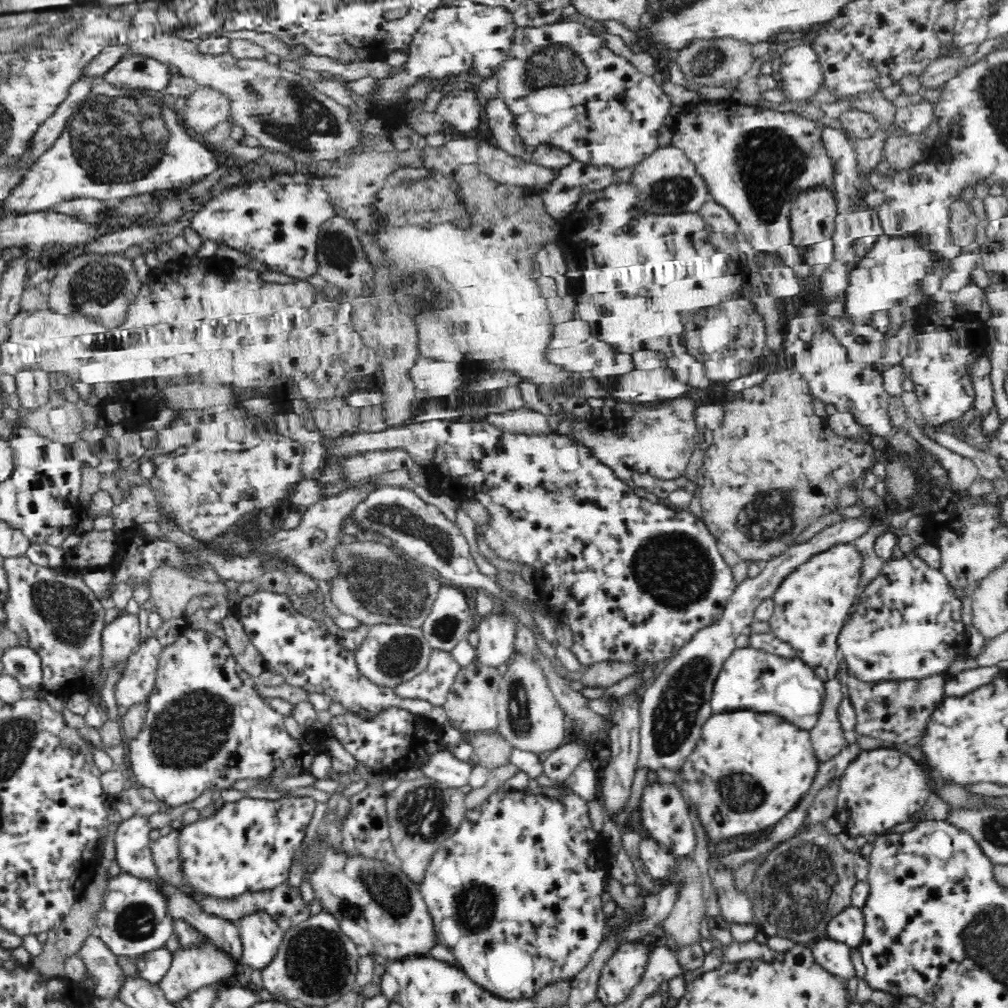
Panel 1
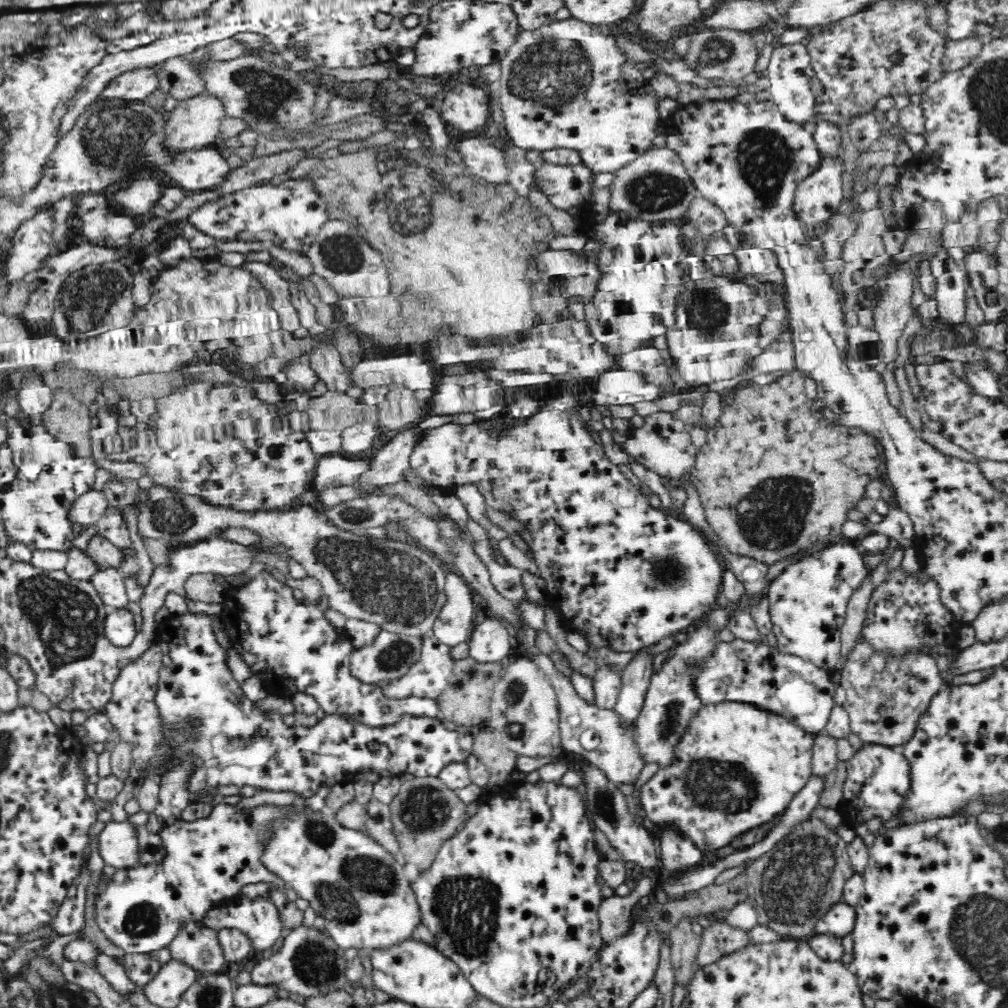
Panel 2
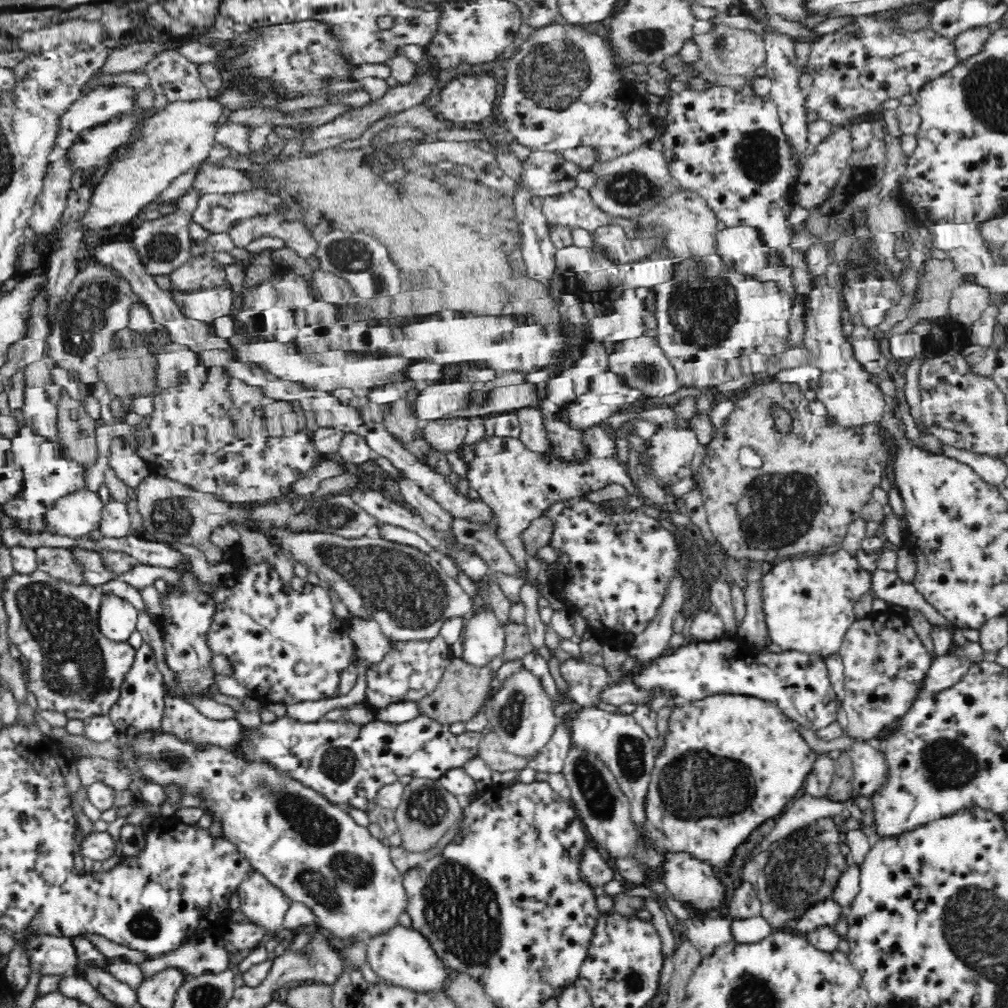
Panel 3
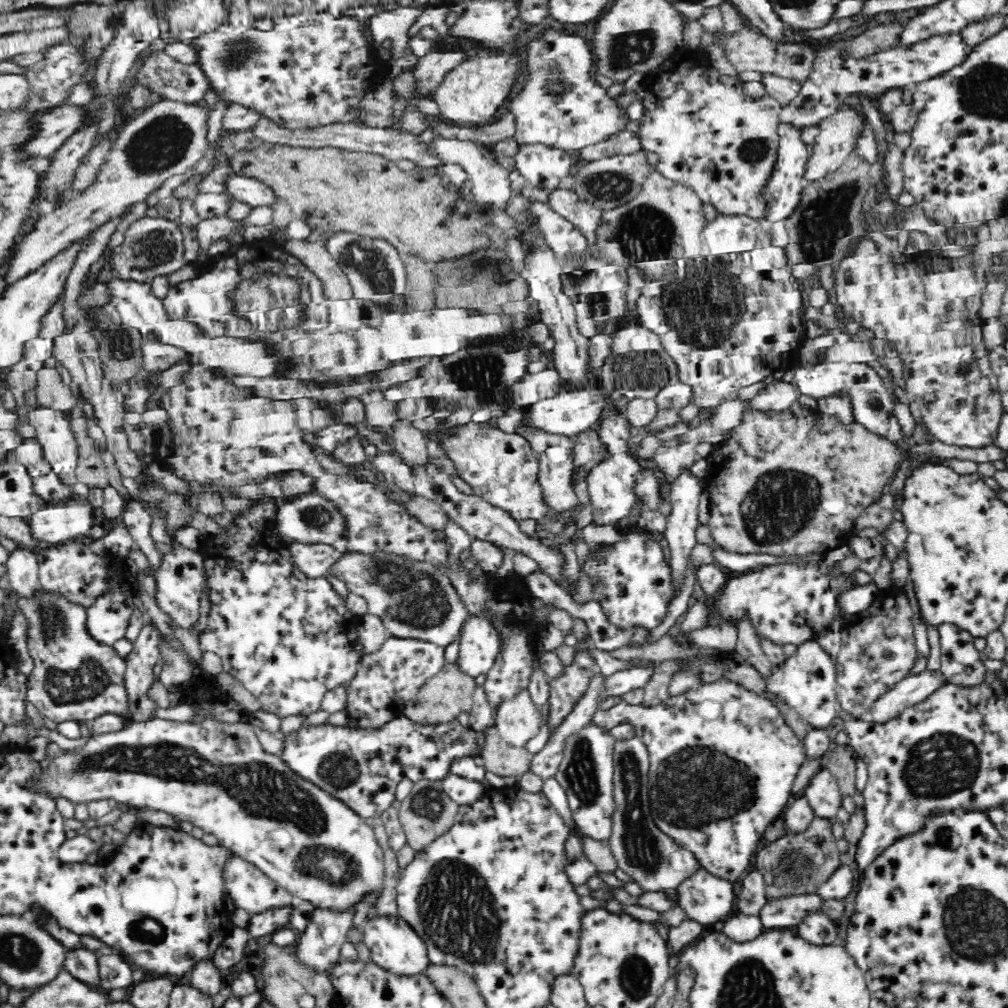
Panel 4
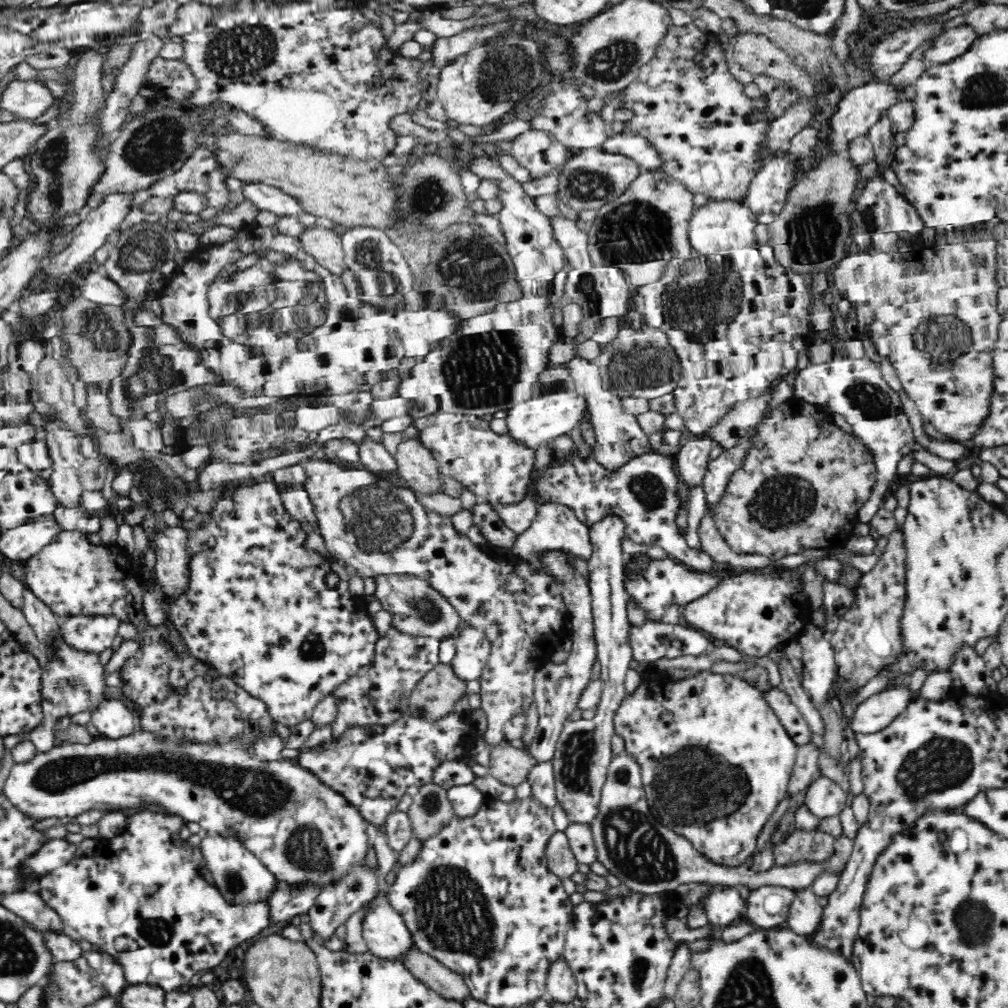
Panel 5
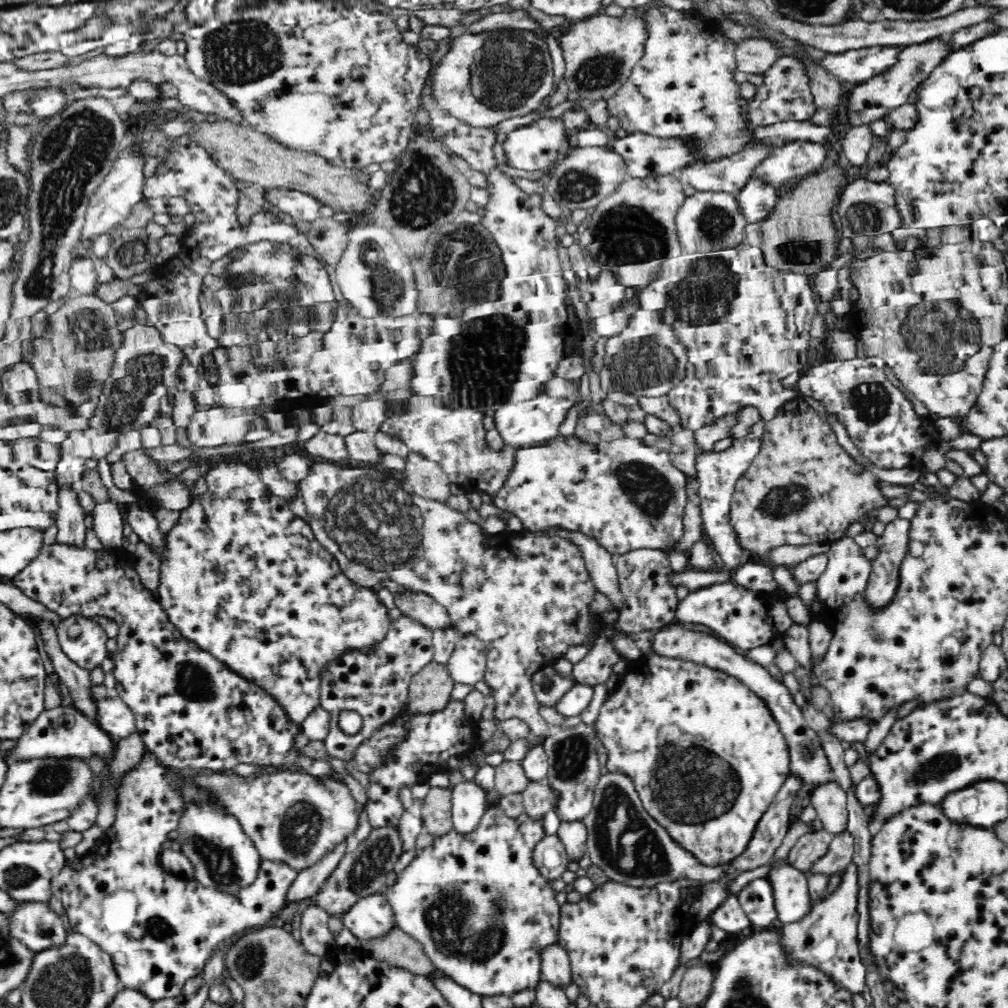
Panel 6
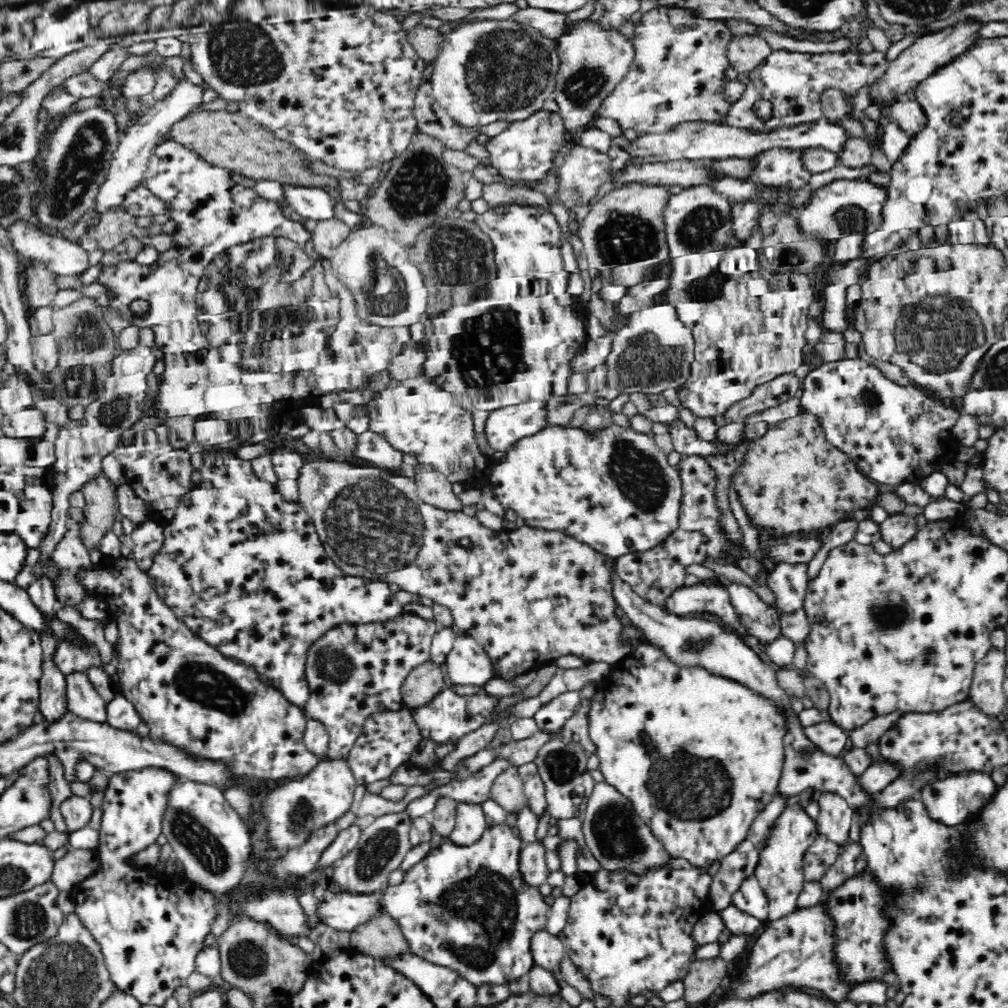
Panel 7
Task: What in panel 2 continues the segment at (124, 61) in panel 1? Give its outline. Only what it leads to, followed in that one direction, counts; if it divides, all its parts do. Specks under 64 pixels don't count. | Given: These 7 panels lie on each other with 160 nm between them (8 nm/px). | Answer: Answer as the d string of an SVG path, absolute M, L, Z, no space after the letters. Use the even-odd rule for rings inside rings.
M153 67L126 69L108 82L100 97L106 99L145 100L160 86L158 73Z

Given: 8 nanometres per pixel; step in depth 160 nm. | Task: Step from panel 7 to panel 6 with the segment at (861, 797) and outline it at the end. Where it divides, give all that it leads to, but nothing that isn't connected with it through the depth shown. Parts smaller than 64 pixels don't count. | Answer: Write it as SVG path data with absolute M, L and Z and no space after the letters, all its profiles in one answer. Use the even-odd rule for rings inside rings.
M673 625L659 628L653 632L649 647L645 650L645 656L655 654L666 658L679 658L690 660L720 670L742 681L750 690L753 690L770 709L775 721L779 724L790 749L790 774L800 775L808 788L816 786L833 778L830 775L830 766L823 751L821 740L817 734L807 725L800 706L794 702L790 690L759 664L749 661L739 650L730 647L725 641L716 639L703 632L686 630L682 626Z

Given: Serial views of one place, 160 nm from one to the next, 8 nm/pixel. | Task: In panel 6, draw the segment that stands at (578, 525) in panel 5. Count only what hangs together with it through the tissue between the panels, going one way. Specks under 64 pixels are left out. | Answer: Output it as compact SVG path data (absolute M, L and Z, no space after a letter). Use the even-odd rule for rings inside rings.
M558 525L542 528L532 533L541 533L550 538L561 538L561 540L567 540L576 545L595 590L607 596L614 608L622 606L623 598L619 591L617 570L611 561L612 554L602 547L592 535Z

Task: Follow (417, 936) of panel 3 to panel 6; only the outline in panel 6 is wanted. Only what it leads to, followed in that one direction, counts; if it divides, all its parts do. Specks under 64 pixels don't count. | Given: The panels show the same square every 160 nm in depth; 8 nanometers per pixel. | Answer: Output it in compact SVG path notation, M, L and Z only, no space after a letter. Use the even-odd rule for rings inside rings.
M384 894L362 898L342 914L342 921L359 940L384 938L396 927L394 909Z

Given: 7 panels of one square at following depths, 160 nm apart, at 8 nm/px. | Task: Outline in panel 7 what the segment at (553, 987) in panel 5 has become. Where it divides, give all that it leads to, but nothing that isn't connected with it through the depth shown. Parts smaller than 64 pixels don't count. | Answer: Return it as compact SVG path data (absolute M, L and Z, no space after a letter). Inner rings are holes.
M542 930L534 934L531 947L535 966L539 966L548 972L560 972L560 963L566 958L566 948L561 940L550 933L548 930Z

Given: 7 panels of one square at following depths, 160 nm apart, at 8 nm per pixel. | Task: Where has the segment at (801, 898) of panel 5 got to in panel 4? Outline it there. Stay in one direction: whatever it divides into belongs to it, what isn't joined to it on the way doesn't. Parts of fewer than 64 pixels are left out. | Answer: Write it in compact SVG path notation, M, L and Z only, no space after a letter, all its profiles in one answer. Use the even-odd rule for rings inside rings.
M824 912L809 914L795 927L795 931L806 942L815 946L829 946L839 943L838 927Z

